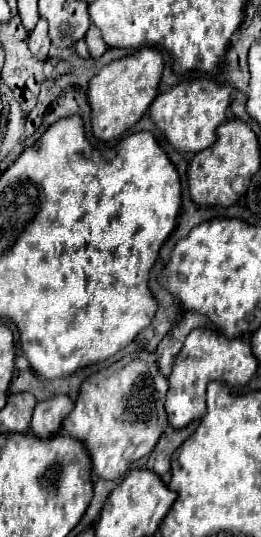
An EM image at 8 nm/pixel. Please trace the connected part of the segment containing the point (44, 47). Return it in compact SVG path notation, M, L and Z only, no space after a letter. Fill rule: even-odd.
M41 17L37 27L29 33L29 49L37 59L47 59L49 57L49 35L47 35L47 21Z

